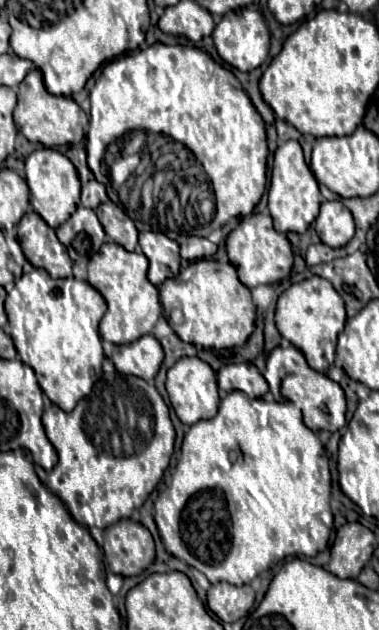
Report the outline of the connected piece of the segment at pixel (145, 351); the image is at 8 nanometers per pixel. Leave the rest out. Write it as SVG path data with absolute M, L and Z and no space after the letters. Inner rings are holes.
M143 335L133 343L115 345L111 361L119 373L137 375L151 383L163 361L163 349L153 335Z

